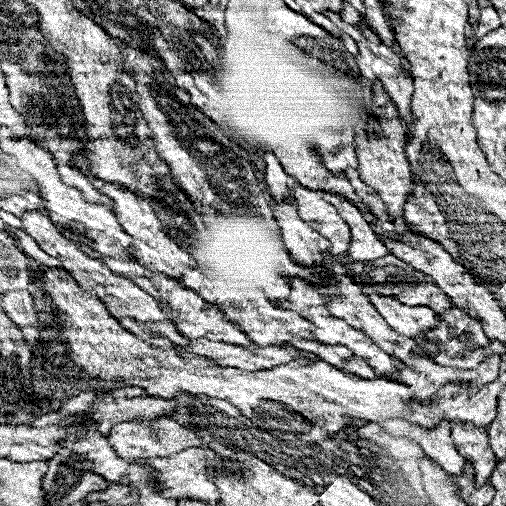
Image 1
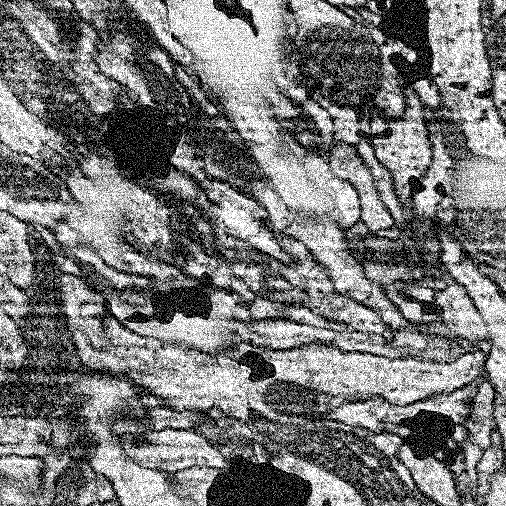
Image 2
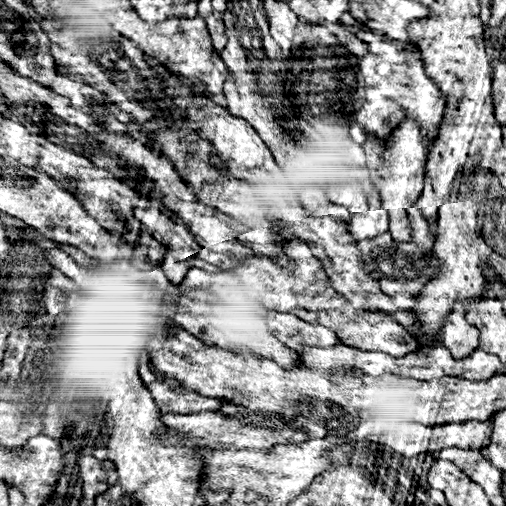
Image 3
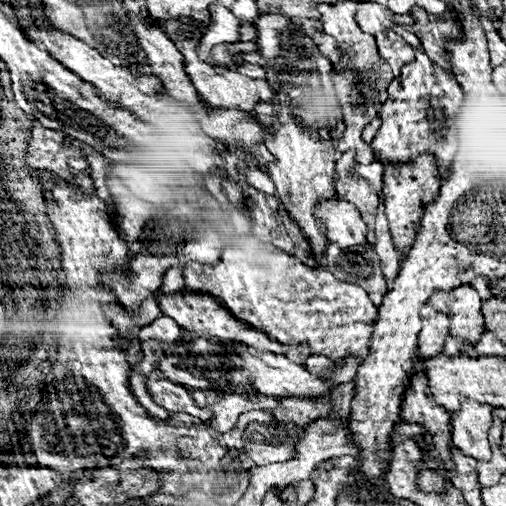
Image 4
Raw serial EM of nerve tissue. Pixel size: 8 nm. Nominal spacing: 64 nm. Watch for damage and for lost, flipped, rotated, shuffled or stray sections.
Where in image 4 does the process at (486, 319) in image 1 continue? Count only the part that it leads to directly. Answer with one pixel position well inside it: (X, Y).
(465, 307)

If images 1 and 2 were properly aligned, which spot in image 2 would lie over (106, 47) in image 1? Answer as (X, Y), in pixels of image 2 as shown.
(106, 55)

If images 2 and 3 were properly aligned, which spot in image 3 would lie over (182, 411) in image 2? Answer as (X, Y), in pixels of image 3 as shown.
(186, 393)

